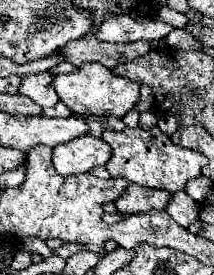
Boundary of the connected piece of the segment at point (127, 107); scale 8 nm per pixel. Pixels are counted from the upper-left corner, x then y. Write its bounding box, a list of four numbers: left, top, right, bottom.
[52,63,140,117]

